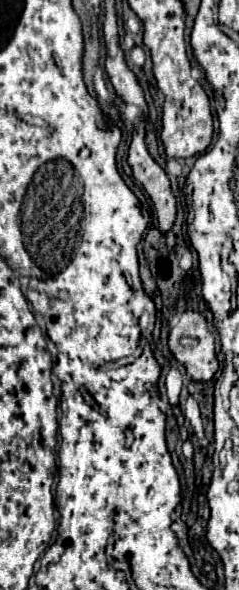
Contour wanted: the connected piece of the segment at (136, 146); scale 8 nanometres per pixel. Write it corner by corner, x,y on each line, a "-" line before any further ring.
143,125
137,127
137,131
135,131
133,139
131,139
129,159
127,161
129,161
131,169
133,169
135,179
145,187
145,191
149,193
149,197
151,197
155,209
157,209
161,233
167,233
176,218
176,200
173,193
171,193
171,183
169,183
167,173
163,171
161,165
157,165
153,161
153,157
147,151

